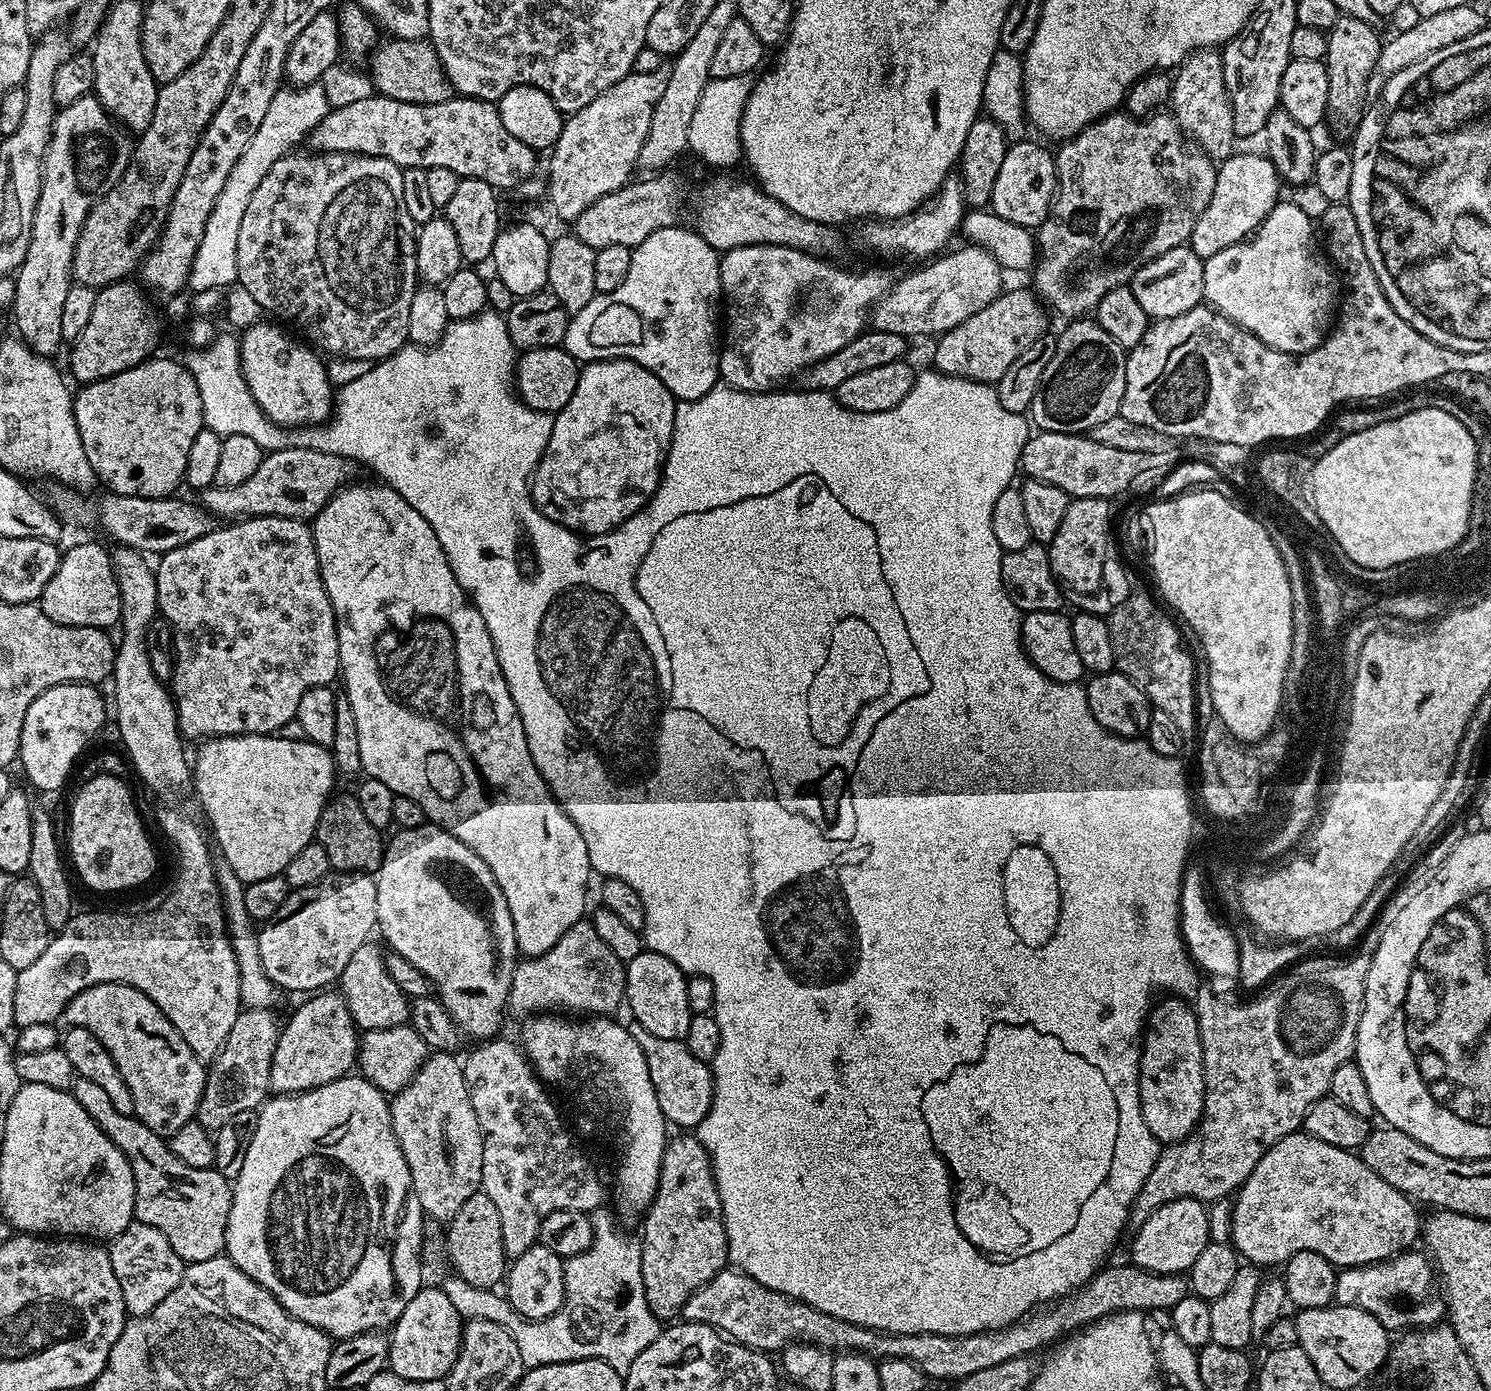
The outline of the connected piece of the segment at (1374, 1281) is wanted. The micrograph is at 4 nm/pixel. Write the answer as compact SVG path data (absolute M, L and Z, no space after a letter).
M1405 1250L1393 1257L1386 1258L1379 1263L1373 1263L1362 1267L1342 1268L1336 1276L1335 1303L1339 1307L1351 1307L1354 1303L1357 1307L1374 1314L1385 1328L1385 1331L1394 1332L1408 1326L1413 1328L1425 1328L1441 1323L1446 1310L1443 1305L1426 1306L1424 1308L1400 1308L1391 1306L1394 1298L1408 1296L1418 1298L1424 1295L1431 1282L1434 1266L1425 1252L1417 1250Z

